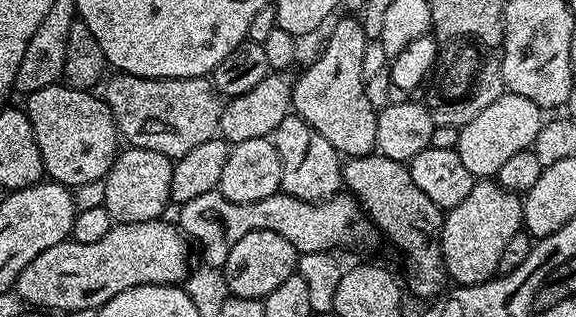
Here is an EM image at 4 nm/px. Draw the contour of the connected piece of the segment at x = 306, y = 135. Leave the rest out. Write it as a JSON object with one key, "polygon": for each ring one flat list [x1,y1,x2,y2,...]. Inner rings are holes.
{"polygon":[[293,113,286,114,284,121,276,125,272,142,280,157,281,190,285,194,300,201,320,203,343,190,343,156,338,154,338,150,334,148,332,141,328,141,328,137,320,137,320,133,312,129,308,121]]}

